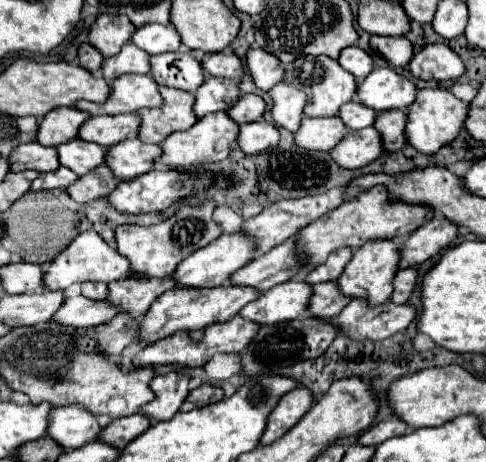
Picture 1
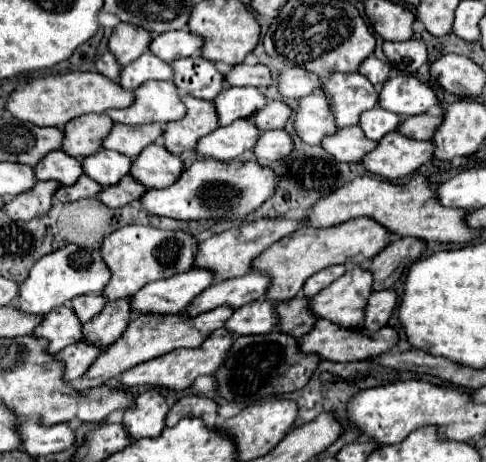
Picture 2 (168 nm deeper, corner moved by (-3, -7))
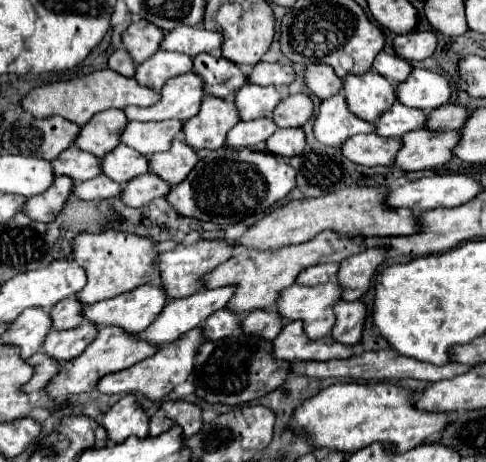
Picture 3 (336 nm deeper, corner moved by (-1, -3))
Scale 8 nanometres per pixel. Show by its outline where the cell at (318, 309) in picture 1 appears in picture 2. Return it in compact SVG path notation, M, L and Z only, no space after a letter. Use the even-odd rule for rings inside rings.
M299 295L297 299L289 299L289 301L283 301L277 305L277 313L281 317L279 329L283 333L301 339L301 335L307 335L307 331L311 331L311 327L315 325L315 321L319 317L311 315L311 311L307 311L307 299L309 297Z

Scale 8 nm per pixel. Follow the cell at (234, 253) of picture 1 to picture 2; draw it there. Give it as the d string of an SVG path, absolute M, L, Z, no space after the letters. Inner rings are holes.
M189 269L171 279L153 281L131 297L137 313L179 313L215 283L215 273L207 269Z

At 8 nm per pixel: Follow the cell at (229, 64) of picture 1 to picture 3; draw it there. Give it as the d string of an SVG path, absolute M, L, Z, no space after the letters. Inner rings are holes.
M261 61L249 73L249 81L257 85L289 85L295 79L295 71L291 65L283 63L267 63Z

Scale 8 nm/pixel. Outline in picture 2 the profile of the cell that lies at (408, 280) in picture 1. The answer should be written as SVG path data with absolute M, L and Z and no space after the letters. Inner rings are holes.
M385 289L385 291L375 291L369 297L369 305L367 305L367 313L365 313L365 327L369 331L377 331L383 325L387 325L389 317L393 315L395 307L397 307L397 291L393 289Z

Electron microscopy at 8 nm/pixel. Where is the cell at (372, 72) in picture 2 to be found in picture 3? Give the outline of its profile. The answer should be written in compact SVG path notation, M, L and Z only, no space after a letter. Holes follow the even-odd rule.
M381 51L377 55L377 59L373 61L373 71L381 73L383 77L391 79L393 83L403 83L407 77L409 77L409 71L411 71L411 63L397 57L397 55L389 55L385 51Z

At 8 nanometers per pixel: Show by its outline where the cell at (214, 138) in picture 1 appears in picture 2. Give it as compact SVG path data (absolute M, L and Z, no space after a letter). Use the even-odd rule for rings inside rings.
M239 119L227 127L217 127L213 133L199 139L195 153L209 159L233 161L243 151L253 149L259 137L259 129L249 119Z

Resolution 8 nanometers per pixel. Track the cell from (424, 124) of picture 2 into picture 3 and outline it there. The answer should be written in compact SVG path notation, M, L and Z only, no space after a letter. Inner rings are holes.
M447 103L447 105L441 105L439 109L429 113L427 129L433 129L433 131L461 129L465 125L467 117L469 117L469 111L465 107L455 105L455 103Z

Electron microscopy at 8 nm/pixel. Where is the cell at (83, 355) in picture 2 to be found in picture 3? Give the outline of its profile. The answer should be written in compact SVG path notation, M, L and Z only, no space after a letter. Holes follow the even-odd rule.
M37 353L37 355L29 357L25 363L29 363L35 369L33 379L29 383L25 383L25 393L43 391L45 385L51 381L51 377L57 375L57 371L59 371L59 363L49 359L45 353Z

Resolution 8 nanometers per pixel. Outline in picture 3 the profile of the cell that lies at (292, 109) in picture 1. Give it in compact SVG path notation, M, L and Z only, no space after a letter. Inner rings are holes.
M337 93L325 99L315 115L315 137L331 147L341 147L349 137L357 133L373 133L375 123L365 123L357 119L345 103L345 95Z

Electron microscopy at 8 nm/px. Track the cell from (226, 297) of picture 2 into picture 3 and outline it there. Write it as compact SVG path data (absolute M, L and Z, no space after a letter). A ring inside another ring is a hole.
M219 287L219 289L201 289L195 295L175 299L167 303L159 315L145 331L137 333L137 339L143 339L151 345L165 345L179 335L187 333L193 327L199 327L213 311L225 307L225 303L233 295L233 287Z

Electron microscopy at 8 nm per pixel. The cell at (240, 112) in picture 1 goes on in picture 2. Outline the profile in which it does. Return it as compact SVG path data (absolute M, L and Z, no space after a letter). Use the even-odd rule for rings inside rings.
M269 101L267 107L259 109L251 121L255 123L255 127L259 127L261 131L267 131L267 129L283 129L287 119L291 115L291 109L281 103L281 101Z

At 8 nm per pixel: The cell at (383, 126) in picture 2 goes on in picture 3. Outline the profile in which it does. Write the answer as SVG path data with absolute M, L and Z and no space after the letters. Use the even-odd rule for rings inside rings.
M395 103L389 111L385 111L377 125L377 133L385 135L385 137L403 137L409 131L417 131L423 129L427 123L427 113L425 111L417 111L411 107L405 107L403 103Z

